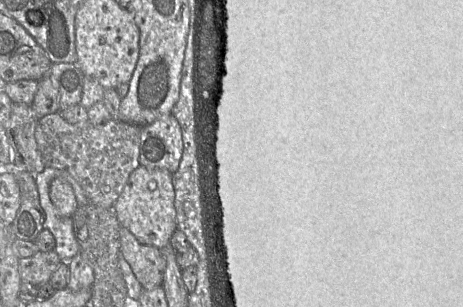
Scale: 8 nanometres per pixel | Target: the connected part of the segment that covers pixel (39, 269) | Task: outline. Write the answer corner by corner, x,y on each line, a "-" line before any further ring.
55,250
38,251
32,257
19,259
19,272
22,281
40,285
50,281
52,274
62,262

